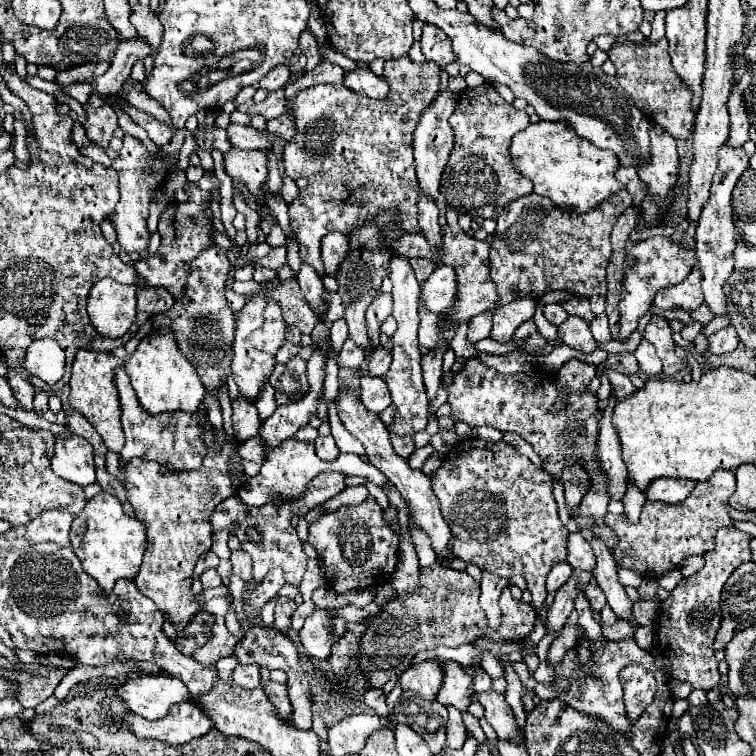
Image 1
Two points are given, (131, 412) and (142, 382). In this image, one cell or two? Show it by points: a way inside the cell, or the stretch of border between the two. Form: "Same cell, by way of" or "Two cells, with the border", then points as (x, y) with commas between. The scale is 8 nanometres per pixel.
Two cells, with the border (124, 365), (130, 376), (139, 404), (152, 416), (165, 413), (172, 416)

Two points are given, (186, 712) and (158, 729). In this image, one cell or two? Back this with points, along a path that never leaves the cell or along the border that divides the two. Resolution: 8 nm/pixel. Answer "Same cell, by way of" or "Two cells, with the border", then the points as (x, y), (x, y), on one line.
Same cell, by way of (172, 722)

